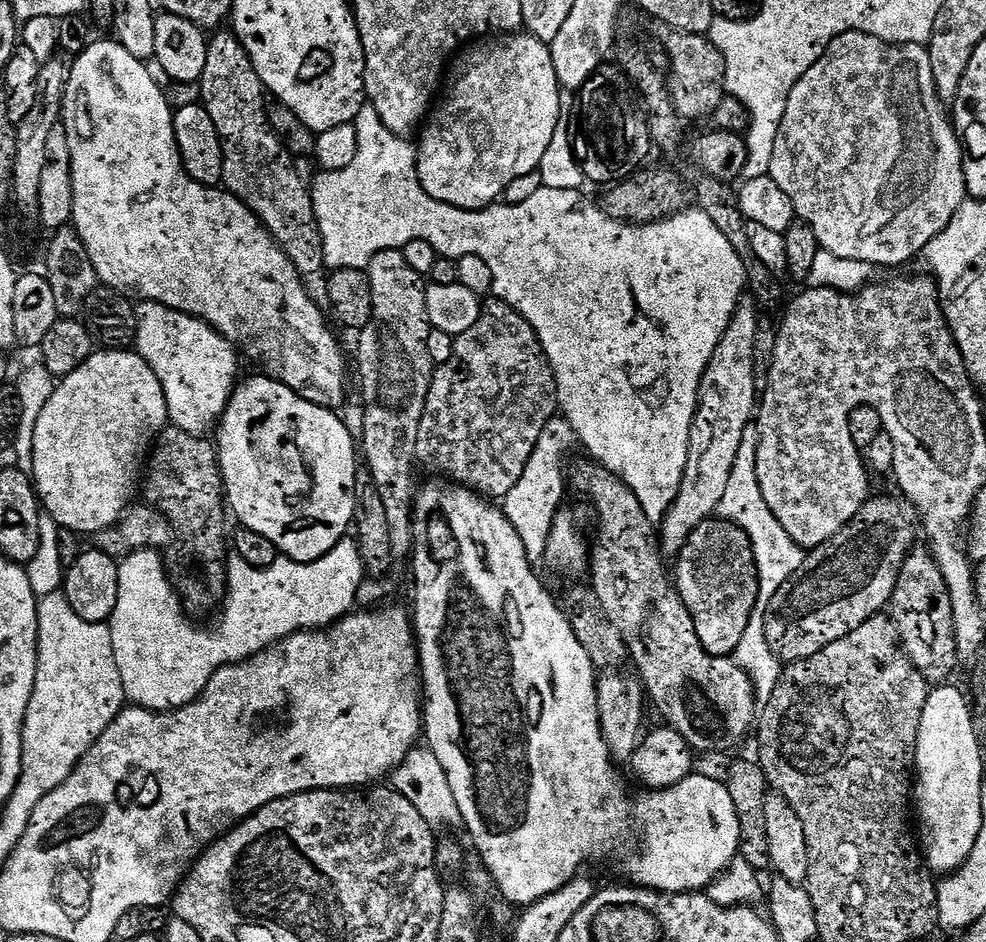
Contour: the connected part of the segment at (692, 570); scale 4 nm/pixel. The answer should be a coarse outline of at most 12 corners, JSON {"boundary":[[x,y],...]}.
{"boundary":[[708,519],[674,586],[703,648],[731,657],[760,589],[749,535]]}

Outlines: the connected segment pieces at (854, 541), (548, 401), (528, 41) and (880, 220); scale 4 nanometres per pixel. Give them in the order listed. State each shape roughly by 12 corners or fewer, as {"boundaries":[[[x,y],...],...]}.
{"boundaries":[[[873,495],[774,594],[766,640],[807,660],[889,607],[915,505]],[[485,299],[433,371],[416,458],[485,498],[557,415],[530,322]],[[469,43],[419,133],[438,202],[497,203],[562,119],[552,49]],[[830,42],[768,175],[823,251],[919,257],[968,196],[923,44]]]}

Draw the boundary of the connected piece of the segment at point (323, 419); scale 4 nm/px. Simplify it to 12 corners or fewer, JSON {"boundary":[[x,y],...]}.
{"boundary":[[267,374],[218,424],[227,507],[300,564],[356,518],[358,444]]}

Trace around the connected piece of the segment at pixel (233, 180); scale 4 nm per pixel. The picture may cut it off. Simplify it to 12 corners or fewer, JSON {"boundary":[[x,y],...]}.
{"boundary":[[236,33],[208,41],[198,81],[223,187],[331,309],[309,185],[272,128]]}

